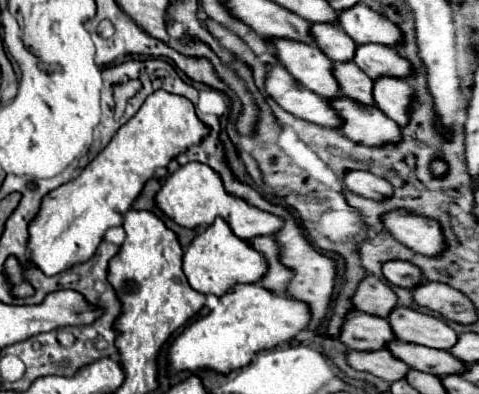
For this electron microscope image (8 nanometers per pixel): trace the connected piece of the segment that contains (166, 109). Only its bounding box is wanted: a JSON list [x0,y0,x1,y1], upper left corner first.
[30,92,208,276]

